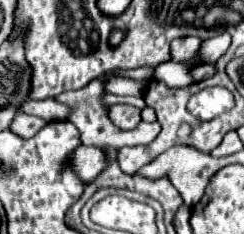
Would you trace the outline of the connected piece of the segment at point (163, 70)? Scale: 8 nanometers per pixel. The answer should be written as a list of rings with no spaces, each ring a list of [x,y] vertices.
[[[163,62],[153,70],[153,80],[167,84],[169,88],[185,88],[193,84],[191,74],[187,72],[187,64],[177,62]]]

